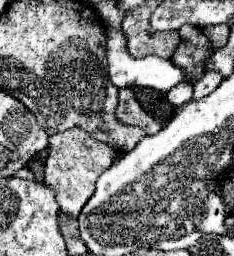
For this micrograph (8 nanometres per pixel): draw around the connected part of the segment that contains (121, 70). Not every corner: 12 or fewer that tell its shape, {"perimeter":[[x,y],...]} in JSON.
{"perimeter":[[104,26],[110,80],[118,88],[144,86],[168,92],[180,68],[152,55],[130,56],[124,34]]}

